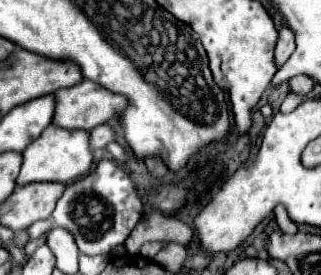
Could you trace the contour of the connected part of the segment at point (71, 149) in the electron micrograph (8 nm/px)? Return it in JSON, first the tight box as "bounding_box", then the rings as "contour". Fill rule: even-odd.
{"bounding_box":[16,126,94,186],"contour":[[[58,126],[46,128],[36,140],[28,144],[28,148],[22,152],[22,168],[18,174],[16,184],[24,186],[30,182],[74,182],[86,172],[90,172],[94,164],[90,146],[88,146],[88,132],[86,130],[66,130]]]}

